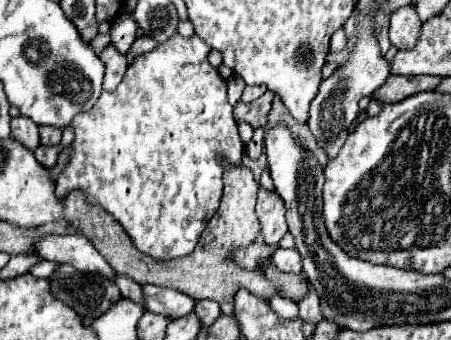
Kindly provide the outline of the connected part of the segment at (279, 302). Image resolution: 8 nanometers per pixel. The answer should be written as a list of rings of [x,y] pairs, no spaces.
[[[275,296],[269,300],[271,308],[283,316],[283,318],[295,318],[297,316],[297,304],[293,300],[287,300],[287,298],[281,298],[281,296]]]

